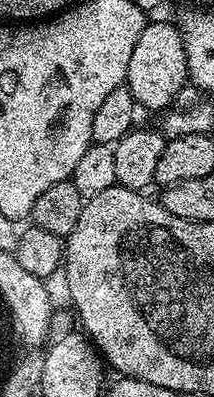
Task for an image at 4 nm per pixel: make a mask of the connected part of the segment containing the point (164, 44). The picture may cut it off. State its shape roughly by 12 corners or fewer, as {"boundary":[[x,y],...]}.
{"boundary":[[149,21],[126,85],[163,112],[189,81],[179,25]]}

